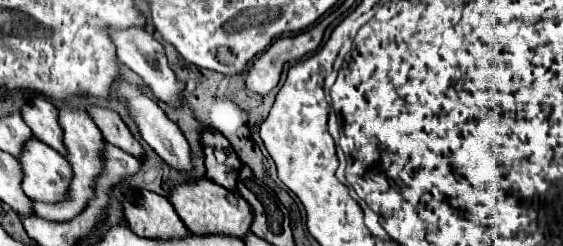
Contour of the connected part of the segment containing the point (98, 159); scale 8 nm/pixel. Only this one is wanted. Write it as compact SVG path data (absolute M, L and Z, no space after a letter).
M62 104L58 108L58 122L64 130L64 146L66 146L66 160L70 162L74 170L74 178L70 180L70 194L66 194L64 202L34 202L34 212L42 218L54 220L54 222L64 222L80 214L80 210L86 206L86 202L92 198L92 188L94 188L94 178L102 170L102 132L96 128L96 124L90 120L90 116L84 110L72 108L68 104Z

